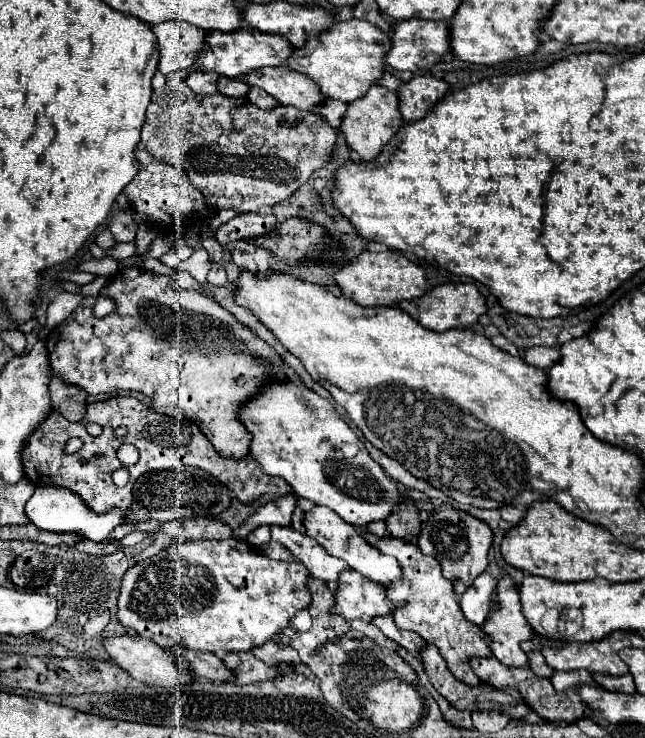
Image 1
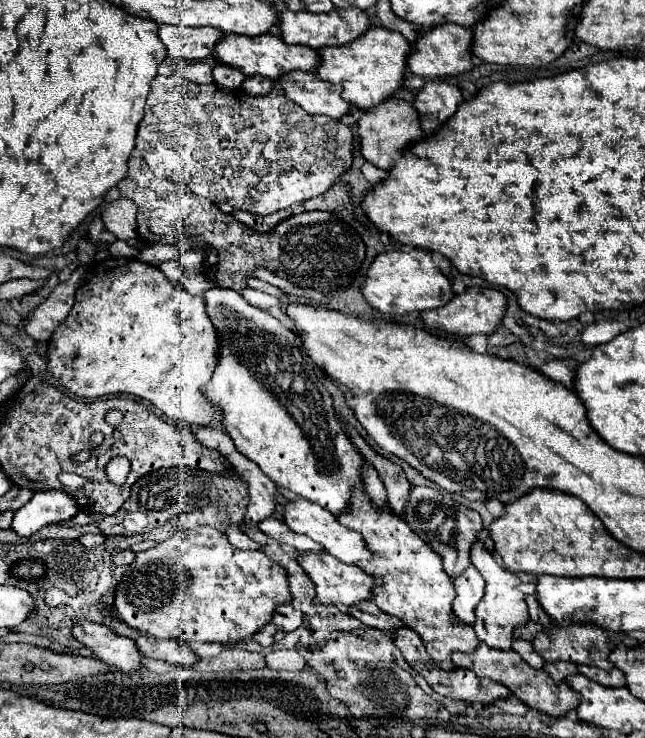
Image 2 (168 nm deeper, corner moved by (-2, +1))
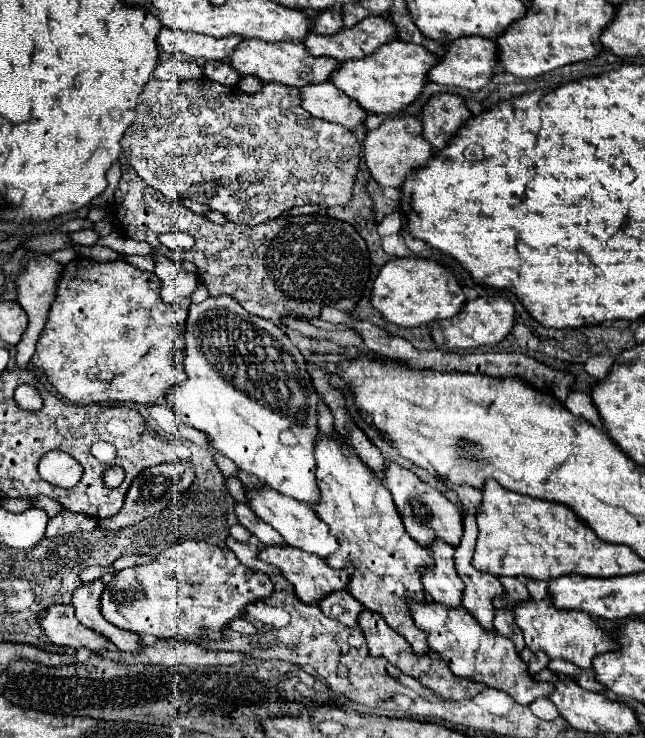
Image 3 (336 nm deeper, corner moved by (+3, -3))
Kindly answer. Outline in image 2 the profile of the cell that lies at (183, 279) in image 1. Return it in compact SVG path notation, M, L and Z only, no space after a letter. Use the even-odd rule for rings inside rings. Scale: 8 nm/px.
M210 288L204 292L204 300L208 318L218 334L220 354L212 380L202 386L202 394L222 412L224 432L234 440L236 450L256 462L278 486L320 504L332 514L344 512L348 508L350 494L356 488L364 488L360 476L362 456L350 444L344 428L340 428L340 422L334 418L336 412L332 408L332 396L318 380L312 368L314 362L302 350L302 340L272 314L250 306L234 290Z

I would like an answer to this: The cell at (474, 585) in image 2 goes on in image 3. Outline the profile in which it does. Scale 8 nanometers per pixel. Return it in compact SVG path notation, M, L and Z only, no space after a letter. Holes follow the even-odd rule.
M437 540L433 544L433 558L435 558L435 568L423 572L423 586L425 592L445 608L461 608L463 600L463 580L459 580L455 572L455 562L453 554L455 548Z

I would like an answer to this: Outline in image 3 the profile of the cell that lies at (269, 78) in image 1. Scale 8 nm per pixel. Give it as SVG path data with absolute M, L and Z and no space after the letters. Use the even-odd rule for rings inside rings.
M307 84L299 90L303 110L307 110L315 118L323 118L327 122L341 124L349 130L363 124L367 112L359 108L355 100L351 100L343 90L335 88L335 84Z

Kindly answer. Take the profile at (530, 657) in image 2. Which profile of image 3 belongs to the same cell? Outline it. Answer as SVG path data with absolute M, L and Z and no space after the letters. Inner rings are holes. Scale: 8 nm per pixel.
M497 610L497 612L495 612L495 628L497 628L497 632L499 632L501 636L509 638L509 640L515 644L517 652L521 652L521 650L525 648L523 634L521 634L519 626L515 624L513 614L511 614L509 610Z

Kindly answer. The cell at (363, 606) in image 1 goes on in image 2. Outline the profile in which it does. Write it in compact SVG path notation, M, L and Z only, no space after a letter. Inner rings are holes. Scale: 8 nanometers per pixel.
M316 552L316 554L300 554L296 558L296 562L304 568L304 572L308 574L308 578L314 582L316 586L316 598L314 604L344 604L344 606L352 606L352 604L360 604L362 600L370 598L372 588L376 586L376 580L372 576L368 576L362 568L358 566L348 566L340 560L336 560L334 556L328 556L326 552Z

